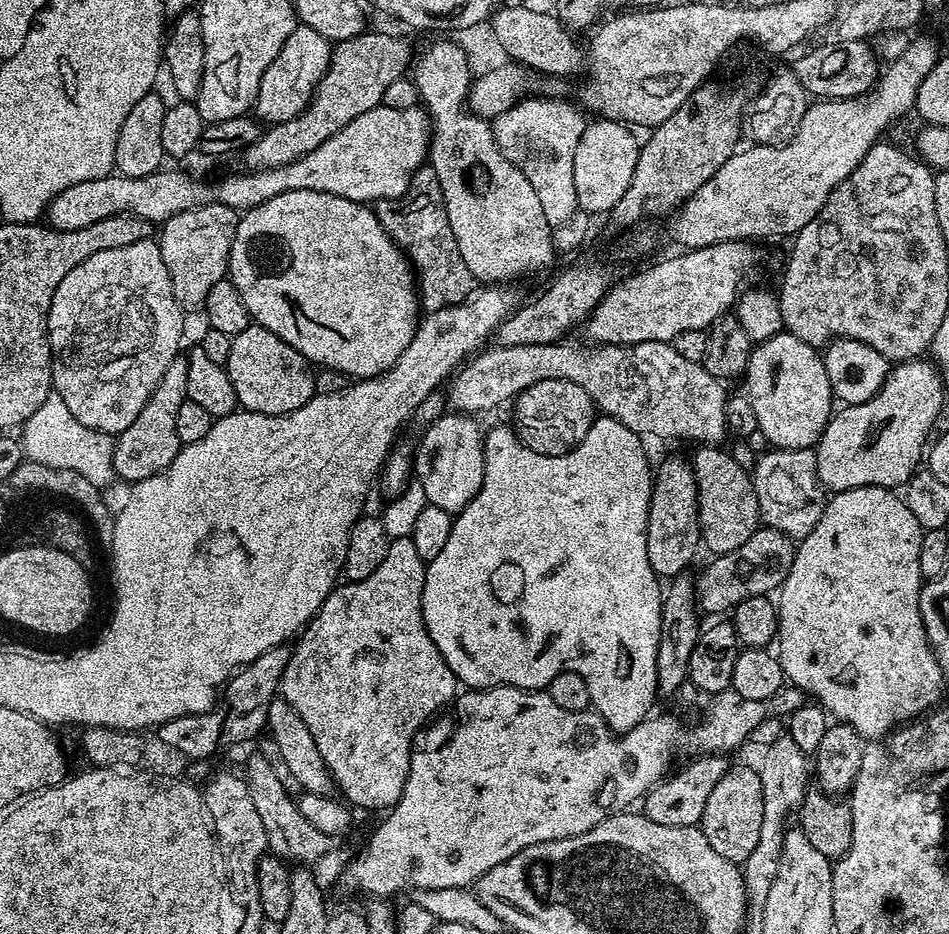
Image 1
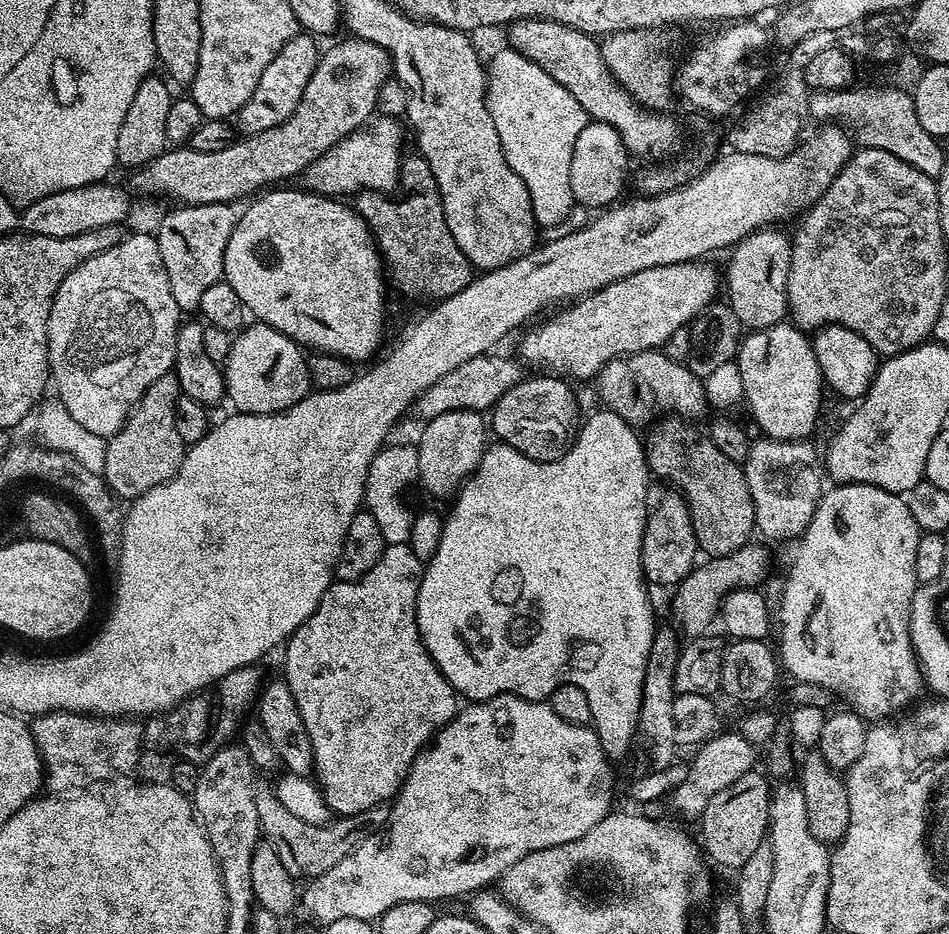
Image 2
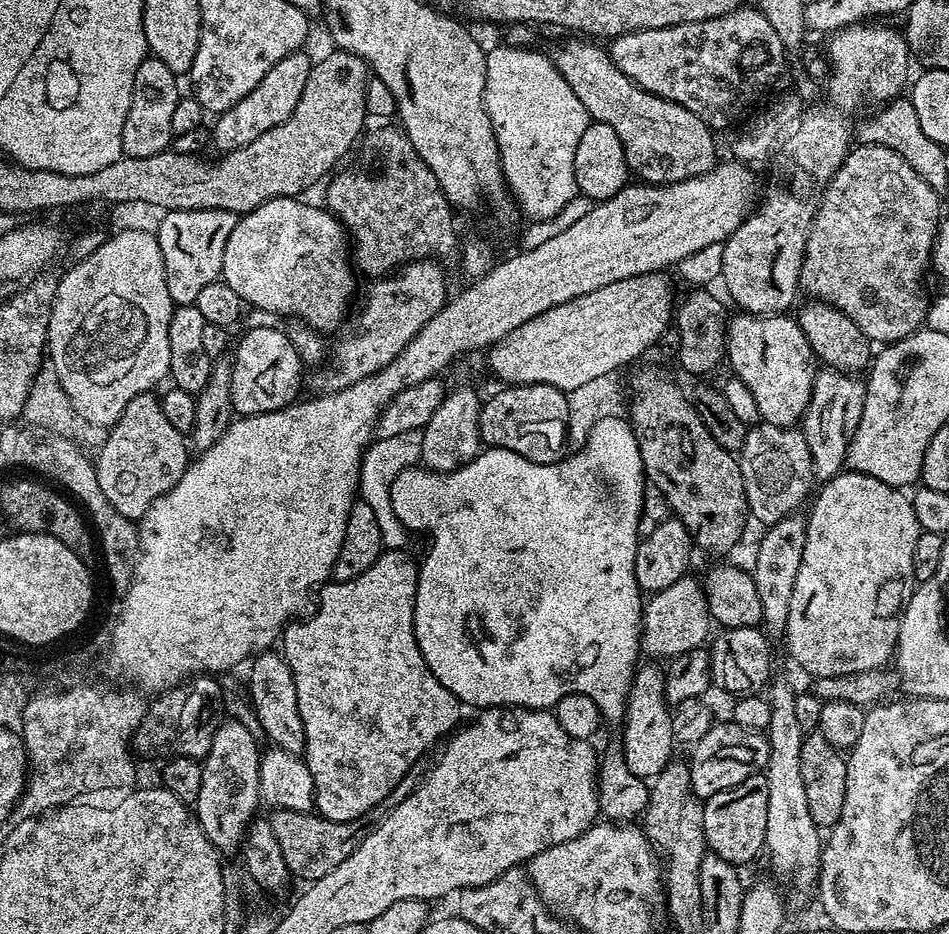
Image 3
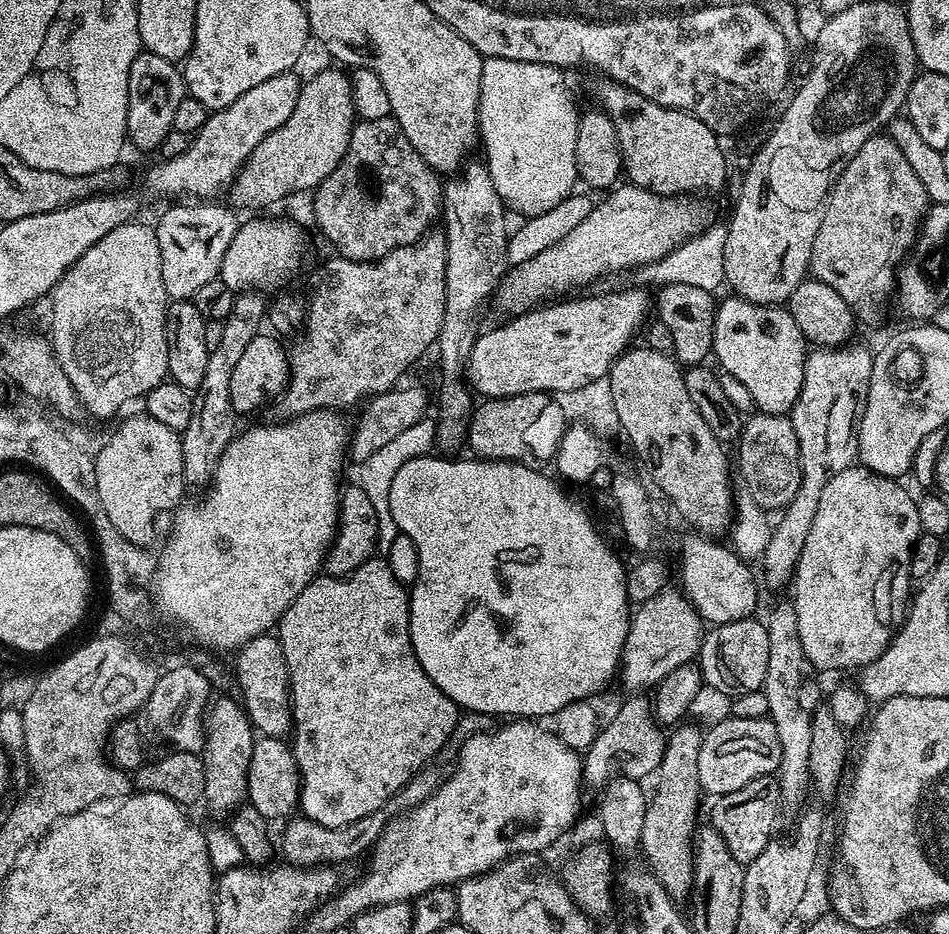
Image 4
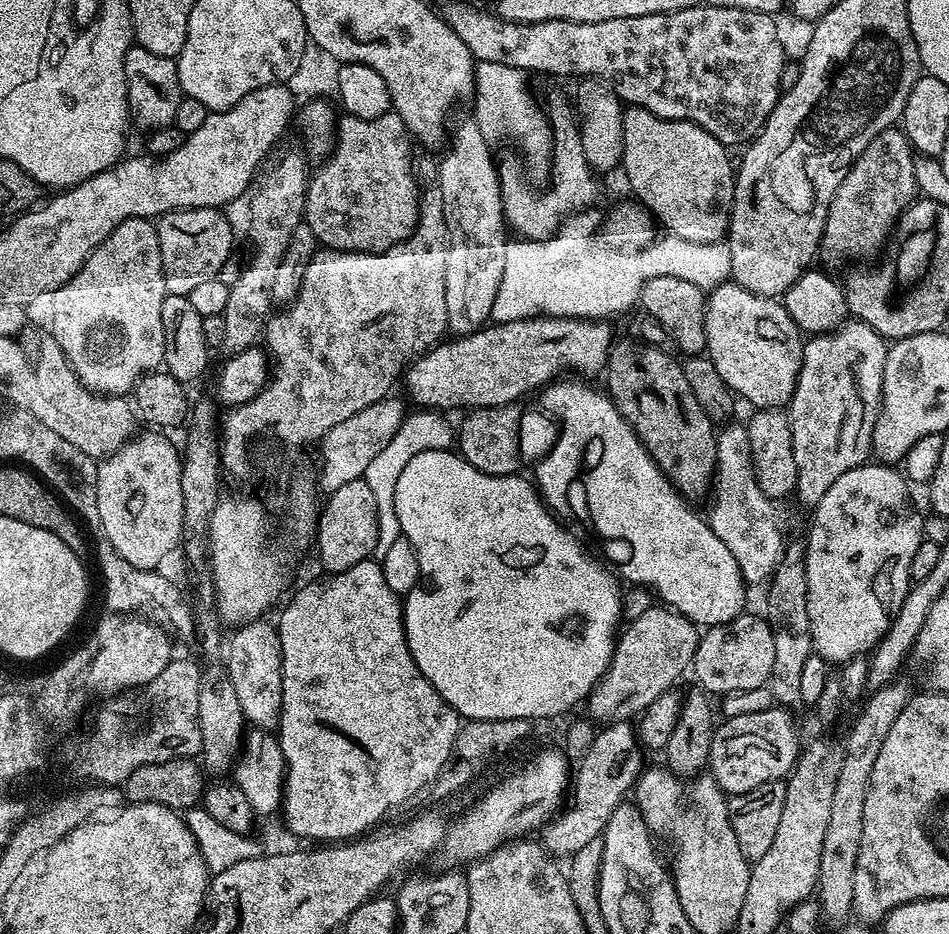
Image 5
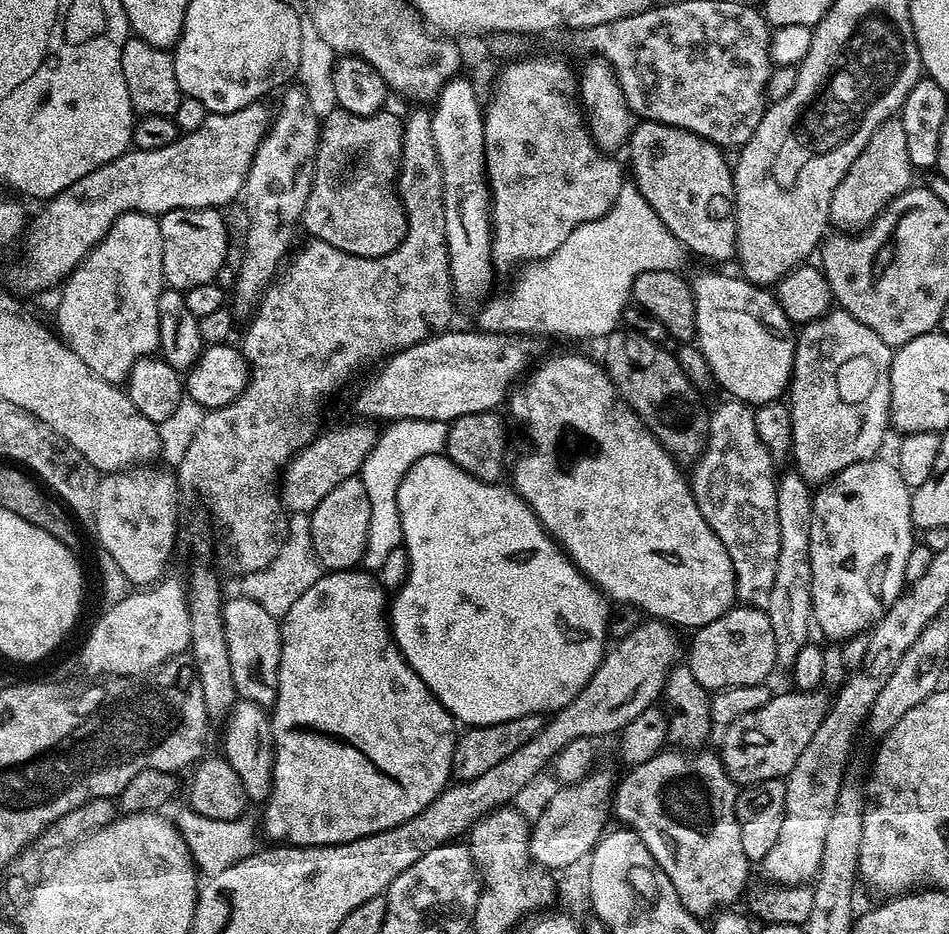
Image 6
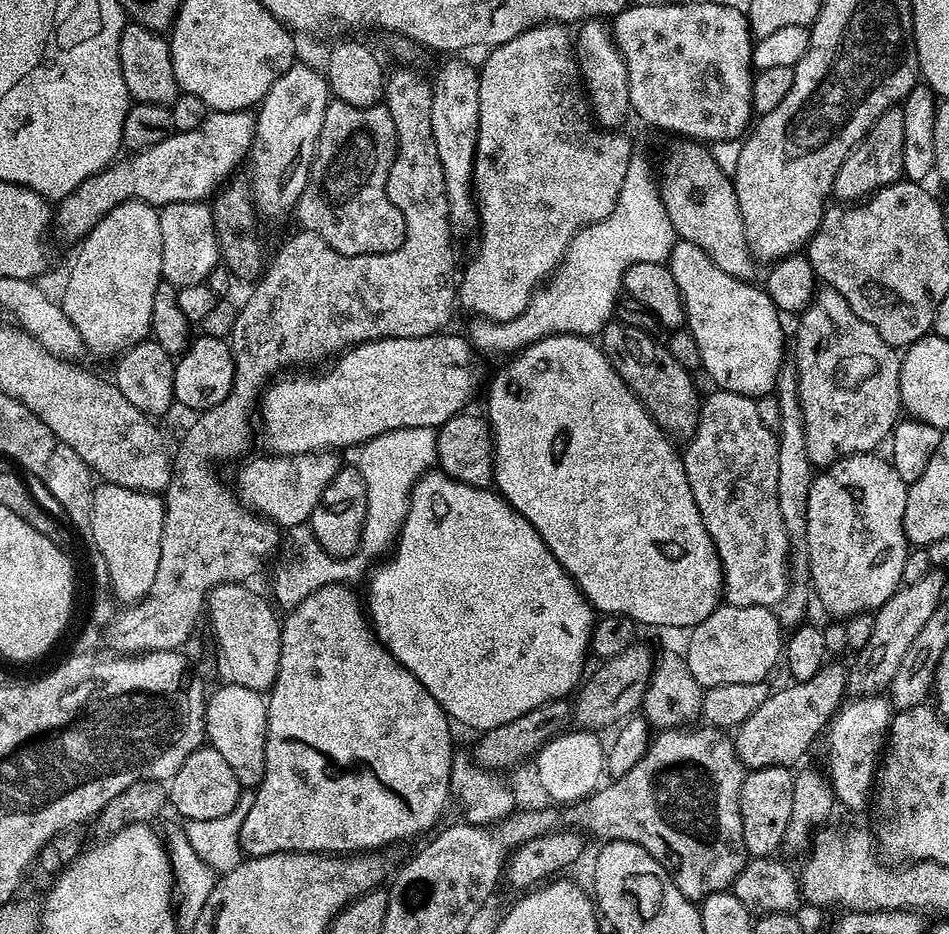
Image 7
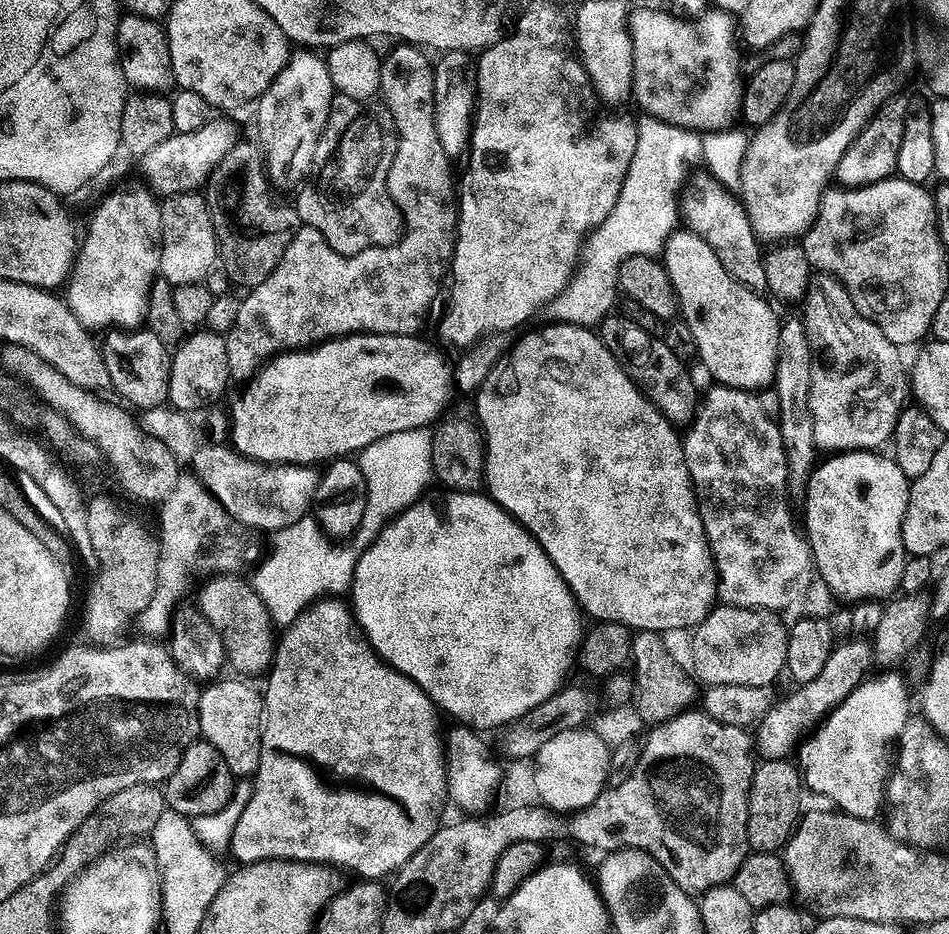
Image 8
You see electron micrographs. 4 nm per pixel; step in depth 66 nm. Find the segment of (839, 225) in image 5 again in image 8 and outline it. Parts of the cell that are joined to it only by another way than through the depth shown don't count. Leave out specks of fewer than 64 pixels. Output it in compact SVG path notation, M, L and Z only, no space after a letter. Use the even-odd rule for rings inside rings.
M897 94L887 100L857 134L846 154L842 154L842 162L838 162L836 167L835 183L845 188L865 188L867 184L889 179L896 172L898 146L902 146L902 134L906 130L909 111L910 103L904 94Z

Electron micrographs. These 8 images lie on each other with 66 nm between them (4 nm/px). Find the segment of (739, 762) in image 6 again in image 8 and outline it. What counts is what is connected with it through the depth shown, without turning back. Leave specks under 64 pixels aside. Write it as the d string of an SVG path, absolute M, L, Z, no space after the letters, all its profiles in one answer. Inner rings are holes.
M852 638L841 639L833 647L830 658L826 658L826 666L822 666L822 674L818 674L818 678L793 687L793 692L785 700L777 699L772 708L755 725L754 748L759 755L761 752L764 760L785 759L789 755L788 751L792 747L793 751L797 747L798 741L805 735L804 730L817 725L832 708L856 688L861 680L865 679L869 673L867 672L868 667L873 667L874 664L872 645L867 639L850 639Z

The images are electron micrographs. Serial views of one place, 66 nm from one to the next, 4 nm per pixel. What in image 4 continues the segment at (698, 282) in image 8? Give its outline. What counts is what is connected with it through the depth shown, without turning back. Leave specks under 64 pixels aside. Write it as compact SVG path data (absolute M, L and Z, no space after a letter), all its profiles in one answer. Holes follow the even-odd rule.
M721 299L716 310L712 343L715 363L748 391L761 413L780 416L791 413L802 390L804 363L809 354L798 322L794 322L787 307L731 299Z

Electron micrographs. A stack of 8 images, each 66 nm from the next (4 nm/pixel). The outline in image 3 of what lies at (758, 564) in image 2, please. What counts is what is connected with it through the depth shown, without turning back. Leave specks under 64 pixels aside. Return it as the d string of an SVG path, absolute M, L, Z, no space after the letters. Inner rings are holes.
M689 574L678 578L678 582L674 582L674 586L666 586L666 590L651 593L647 597L646 603L643 605L644 623L640 630L640 646L645 657L656 662L668 662L690 650L705 647L704 635L708 632L708 624L710 625L708 603L703 583L697 577L695 580L694 576Z

